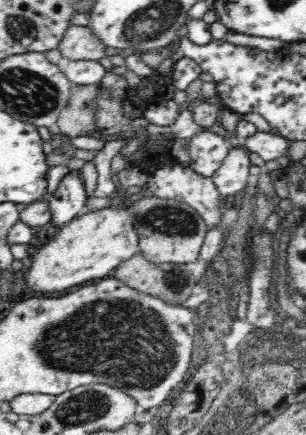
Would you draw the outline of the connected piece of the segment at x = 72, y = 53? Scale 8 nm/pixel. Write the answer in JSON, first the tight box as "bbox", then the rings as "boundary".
{"bbox":[57,25,107,60],"boundary":[[[81,25],[69,26],[57,48],[70,60],[99,60],[107,53],[107,44],[91,28]]]}

